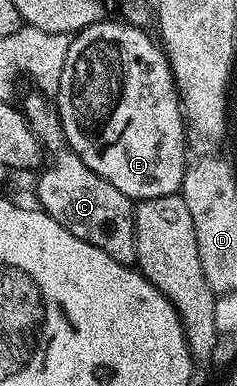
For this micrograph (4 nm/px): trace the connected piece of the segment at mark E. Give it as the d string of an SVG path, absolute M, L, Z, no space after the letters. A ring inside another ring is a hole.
M127 21L108 22L95 23L71 36L66 65L62 65L62 77L54 96L64 139L87 167L110 181L127 199L139 201L175 195L184 186L184 170L190 155L184 152L186 118L172 66L163 46L153 36L152 40L145 28L133 27Z

